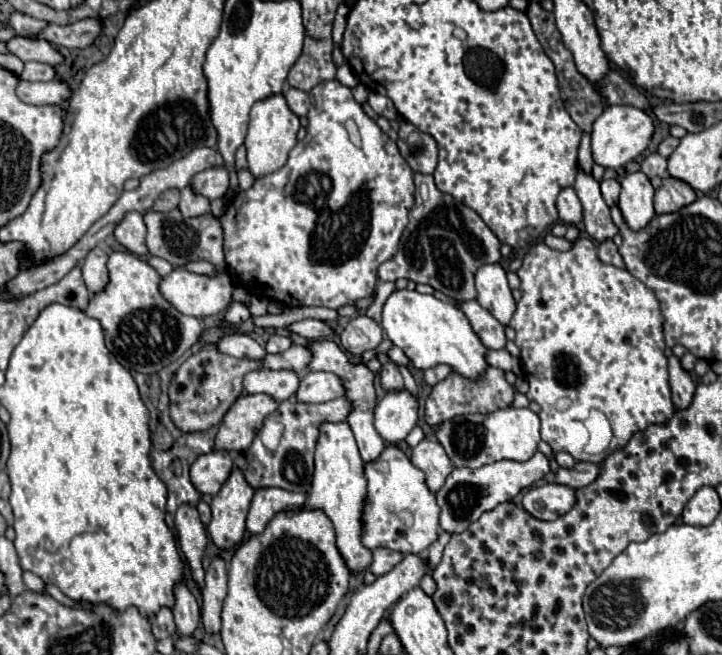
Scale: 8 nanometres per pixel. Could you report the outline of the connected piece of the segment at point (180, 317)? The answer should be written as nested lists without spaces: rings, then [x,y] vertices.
[[[113,252],[107,260],[107,270],[109,270],[109,284],[97,292],[91,294],[93,298],[89,300],[89,306],[85,308],[85,314],[91,318],[97,318],[105,330],[105,344],[109,352],[123,364],[127,370],[133,372],[143,372],[143,374],[155,374],[161,368],[169,366],[171,362],[179,360],[201,336],[201,322],[193,316],[185,316],[179,310],[175,310],[161,294],[159,294],[159,280],[161,276],[139,256],[131,252]]]

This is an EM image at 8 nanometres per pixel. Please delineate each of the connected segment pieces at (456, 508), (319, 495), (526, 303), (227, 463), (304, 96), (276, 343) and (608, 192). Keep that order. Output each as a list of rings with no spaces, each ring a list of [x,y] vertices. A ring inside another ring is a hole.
[[[535,452],[535,456],[527,462],[513,462],[513,460],[499,460],[495,464],[481,466],[477,470],[471,468],[455,468],[449,476],[443,488],[437,492],[437,504],[441,508],[441,522],[439,526],[449,534],[459,534],[469,528],[483,512],[489,512],[497,508],[503,502],[509,502],[515,498],[523,488],[533,486],[535,482],[543,480],[551,472],[549,458],[541,452]]]
[[[347,422],[323,424],[317,440],[317,450],[315,450],[315,474],[313,474],[311,492],[307,498],[307,508],[321,510],[333,522],[335,536],[337,536],[337,550],[343,556],[351,574],[359,574],[371,566],[371,550],[363,548],[363,542],[359,540],[359,512],[363,512],[363,504],[367,504],[367,478],[363,476],[363,460],[359,456],[353,432]]]
[[[589,238],[575,240],[573,248],[569,252],[553,250],[545,242],[533,244],[531,250],[525,254],[523,266],[519,268],[517,274],[521,278],[521,300],[517,302],[517,310],[515,310],[509,326],[515,328],[515,332],[517,332],[515,344],[521,348],[521,360],[523,360],[525,370],[529,372],[529,374],[525,374],[525,380],[529,382],[527,398],[541,406],[541,412],[539,412],[541,428],[543,428],[541,438],[553,448],[553,454],[567,452],[573,458],[577,458],[577,462],[601,464],[609,454],[617,452],[619,448],[625,448],[635,432],[643,432],[643,428],[647,428],[651,424],[665,424],[667,420],[671,420],[675,408],[673,408],[671,390],[669,390],[667,358],[663,356],[663,348],[665,348],[663,328],[661,328],[663,326],[663,316],[661,316],[661,310],[659,310],[659,300],[657,300],[655,292],[651,292],[651,288],[647,288],[641,280],[631,276],[627,270],[621,270],[621,268],[615,268],[611,264],[599,262],[595,242],[589,240]]]
[[[213,450],[209,454],[199,456],[191,464],[191,482],[201,494],[215,496],[225,484],[231,470],[233,470],[233,460],[229,452]]]
[[[287,86],[285,92],[283,92],[283,96],[285,96],[289,108],[291,108],[297,116],[305,116],[305,114],[307,114],[307,110],[309,110],[309,94],[307,94],[307,92]]]
[[[273,334],[265,346],[265,350],[269,354],[279,354],[279,352],[285,352],[287,348],[291,346],[291,338],[289,336],[281,336],[281,334]]]
[[[601,180],[601,194],[603,194],[603,200],[607,202],[607,206],[617,204],[619,192],[621,192],[621,184],[617,180]]]

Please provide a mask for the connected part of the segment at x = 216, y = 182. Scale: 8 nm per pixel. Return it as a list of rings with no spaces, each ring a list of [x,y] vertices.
[[[209,168],[209,170],[203,170],[203,172],[199,172],[193,178],[191,188],[193,188],[195,194],[205,196],[207,200],[221,198],[227,192],[227,188],[229,188],[227,170],[225,168]]]

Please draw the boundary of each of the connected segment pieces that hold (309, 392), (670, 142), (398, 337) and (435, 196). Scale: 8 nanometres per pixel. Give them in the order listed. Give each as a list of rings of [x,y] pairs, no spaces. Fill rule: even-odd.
[[[309,372],[301,378],[299,390],[297,390],[299,402],[329,402],[343,396],[343,384],[341,380],[331,372]]]
[[[667,136],[661,144],[659,144],[659,148],[657,148],[657,154],[661,154],[663,158],[669,158],[671,156],[671,152],[677,148],[677,144],[679,144],[679,140],[677,138],[673,138],[673,136]]]
[[[415,290],[393,292],[383,306],[381,328],[385,330],[387,338],[405,352],[417,370],[447,364],[455,374],[469,380],[479,380],[489,368],[485,358],[487,348],[479,336],[475,336],[467,316],[463,316],[463,310],[459,310],[455,304],[441,302],[431,294],[419,294]]]
[[[415,174],[415,206],[409,214],[409,224],[401,236],[397,254],[383,262],[377,274],[379,280],[389,282],[405,278],[415,284],[429,284],[455,302],[463,302],[477,298],[475,272],[483,264],[497,264],[499,260],[501,242],[481,216],[449,194],[439,192],[431,174]],[[421,186],[427,186],[425,196],[421,196]],[[461,234],[465,234],[465,242]]]

